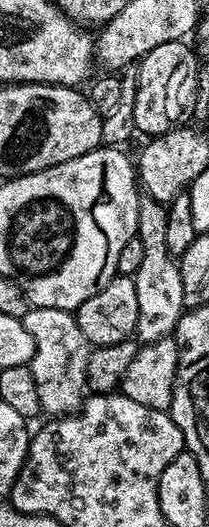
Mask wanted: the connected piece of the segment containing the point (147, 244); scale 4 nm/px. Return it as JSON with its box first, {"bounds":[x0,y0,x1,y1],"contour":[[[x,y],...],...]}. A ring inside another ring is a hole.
{"bounds":[134,196,185,343],"contour":[[[148,196],[140,197],[137,208],[137,236],[145,252],[141,268],[134,274],[137,288],[137,328],[135,334],[140,343],[156,342],[174,335],[175,325],[185,312],[181,272],[176,255],[165,244],[167,235],[167,206]]]}

